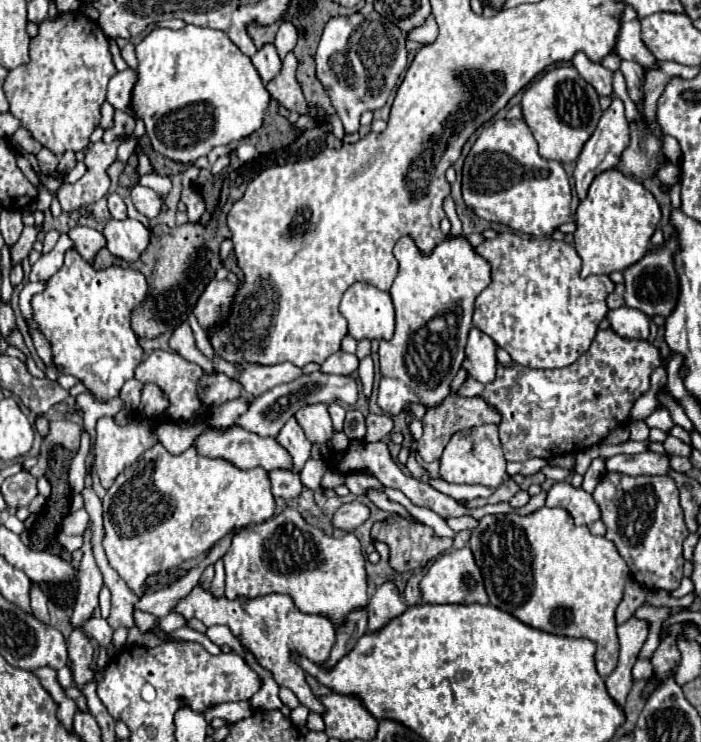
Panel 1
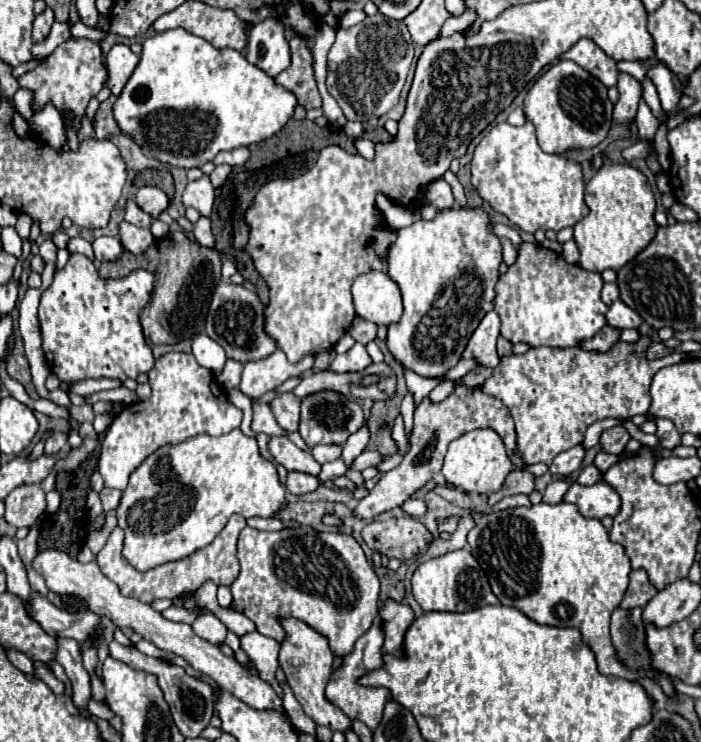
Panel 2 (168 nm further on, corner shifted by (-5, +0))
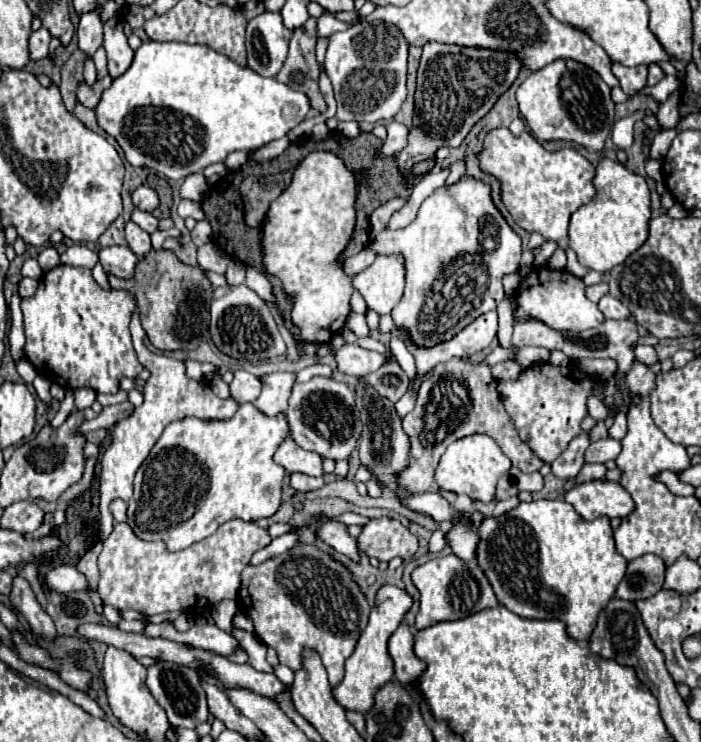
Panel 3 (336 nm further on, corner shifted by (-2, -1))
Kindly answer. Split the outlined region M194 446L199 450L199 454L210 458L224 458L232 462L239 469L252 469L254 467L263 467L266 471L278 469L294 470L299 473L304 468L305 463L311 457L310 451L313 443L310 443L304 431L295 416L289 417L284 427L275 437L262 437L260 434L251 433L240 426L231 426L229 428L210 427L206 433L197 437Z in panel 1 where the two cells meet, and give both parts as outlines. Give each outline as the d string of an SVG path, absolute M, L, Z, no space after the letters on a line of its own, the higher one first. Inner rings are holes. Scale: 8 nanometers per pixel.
M295 416L289 417L288 421L285 422L284 427L276 434L276 441L290 453L294 462L293 470L295 473L299 473L311 457L310 451L313 443L306 439Z
M240 426L210 427L206 433L197 437L194 446L199 450L199 454L203 454L204 457L224 458L239 469L263 467L269 472L278 469L293 470L294 462L290 453L276 441L275 437L262 437L260 434L251 433L251 431L242 429Z

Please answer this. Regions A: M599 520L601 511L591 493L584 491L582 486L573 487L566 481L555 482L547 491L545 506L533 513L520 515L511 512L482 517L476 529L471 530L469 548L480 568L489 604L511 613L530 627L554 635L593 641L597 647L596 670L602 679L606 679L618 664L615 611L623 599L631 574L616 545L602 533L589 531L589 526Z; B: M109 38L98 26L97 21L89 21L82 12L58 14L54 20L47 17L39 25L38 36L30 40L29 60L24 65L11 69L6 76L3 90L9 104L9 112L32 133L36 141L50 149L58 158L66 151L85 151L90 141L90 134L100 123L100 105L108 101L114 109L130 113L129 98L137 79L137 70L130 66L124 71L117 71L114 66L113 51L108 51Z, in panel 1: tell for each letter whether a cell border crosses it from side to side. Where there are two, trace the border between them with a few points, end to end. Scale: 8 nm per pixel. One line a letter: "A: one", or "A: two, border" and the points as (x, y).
A: two, border (545, 506), (561, 507), (571, 516), (575, 524), (586, 524), (588, 526)
B: two, border (117, 72), (107, 82), (106, 100)

